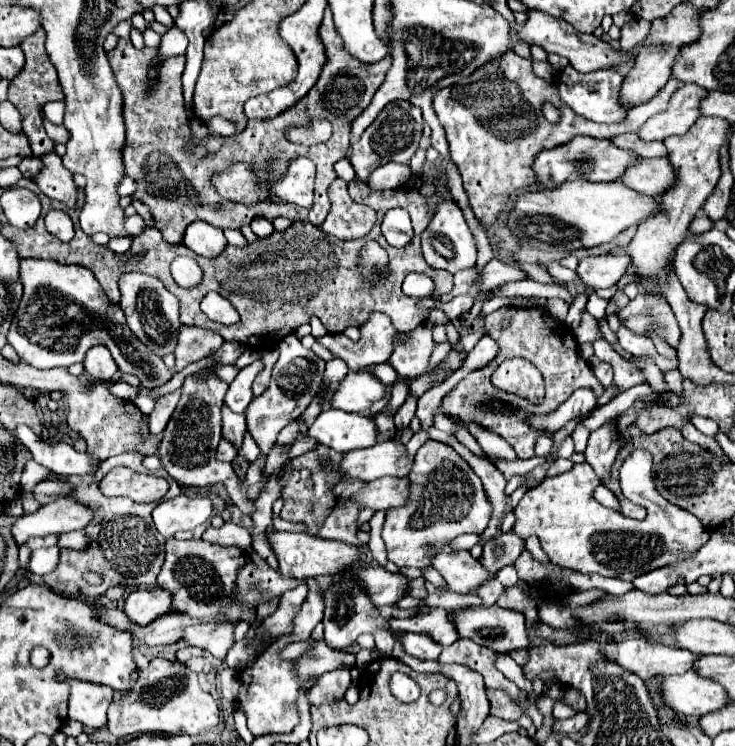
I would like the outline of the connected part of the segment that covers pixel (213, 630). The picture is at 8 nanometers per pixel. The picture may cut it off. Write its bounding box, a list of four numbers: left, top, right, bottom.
[182,624,234,660]

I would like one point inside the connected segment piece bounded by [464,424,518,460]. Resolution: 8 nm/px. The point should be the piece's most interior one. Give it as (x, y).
(494, 447)

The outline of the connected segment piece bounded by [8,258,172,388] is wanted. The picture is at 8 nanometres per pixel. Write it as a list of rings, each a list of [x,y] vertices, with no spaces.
[[[22,258],[20,282],[24,286],[24,296],[8,332],[8,342],[18,352],[20,360],[34,368],[68,368],[76,362],[84,362],[86,352],[102,344],[112,352],[118,368],[138,376],[146,388],[162,386],[172,378],[162,358],[148,352],[148,348],[132,336],[124,312],[104,296],[104,290],[100,292],[100,284],[92,270],[74,264],[58,264],[56,260]]]

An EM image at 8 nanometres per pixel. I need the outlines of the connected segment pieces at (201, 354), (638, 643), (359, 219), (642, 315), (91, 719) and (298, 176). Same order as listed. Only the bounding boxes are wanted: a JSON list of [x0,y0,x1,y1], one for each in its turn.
[[174,326,222,372],[600,636,698,680],[320,178,372,240],[618,294,682,348],[68,680,114,728],[272,156,314,208]]

